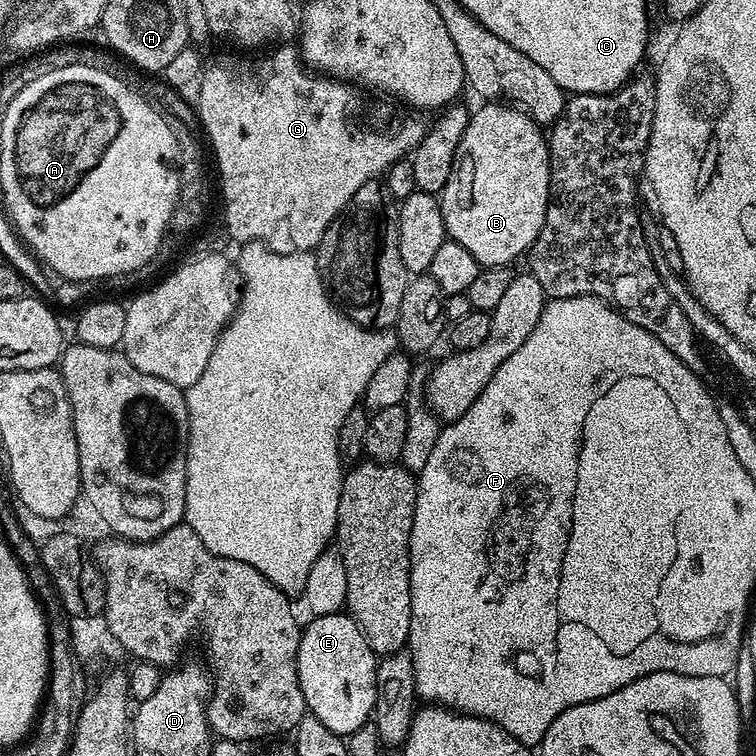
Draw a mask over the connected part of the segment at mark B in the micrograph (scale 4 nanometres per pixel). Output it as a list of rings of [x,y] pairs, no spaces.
[[[504,102],[481,104],[484,105],[473,111],[464,125],[456,161],[452,163],[452,178],[442,193],[444,230],[451,239],[466,246],[480,265],[508,266],[513,263],[511,260],[527,253],[544,225],[550,190],[548,142],[541,125],[527,111]]]

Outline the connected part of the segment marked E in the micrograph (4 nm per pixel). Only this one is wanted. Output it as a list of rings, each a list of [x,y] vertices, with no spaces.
[[[335,612],[334,614],[326,614],[325,616],[312,616],[309,621],[308,625],[306,623],[303,625],[300,634],[300,645],[298,646],[298,658],[296,659],[298,662],[298,678],[300,679],[300,685],[302,686],[302,694],[304,695],[304,703],[307,711],[311,713],[311,715],[319,718],[327,728],[334,730],[335,732],[347,734],[354,730],[358,730],[358,726],[369,723],[372,707],[376,701],[376,666],[378,657],[375,652],[370,650],[366,638],[362,634],[362,630],[354,626],[354,621],[351,616]]]

